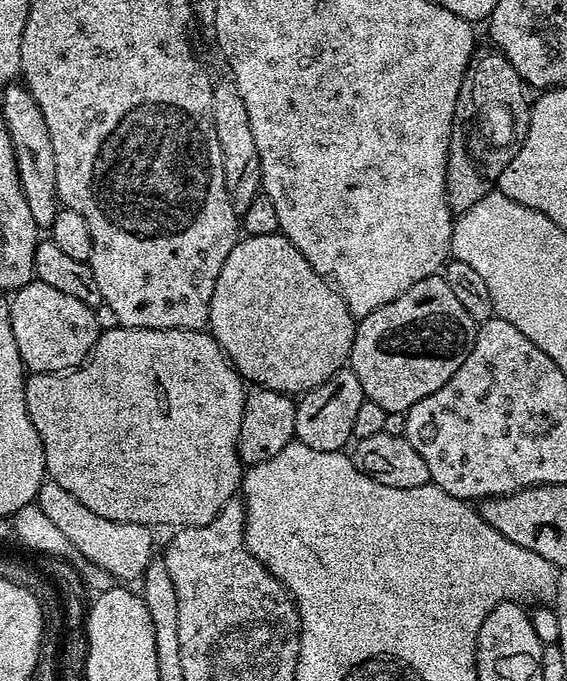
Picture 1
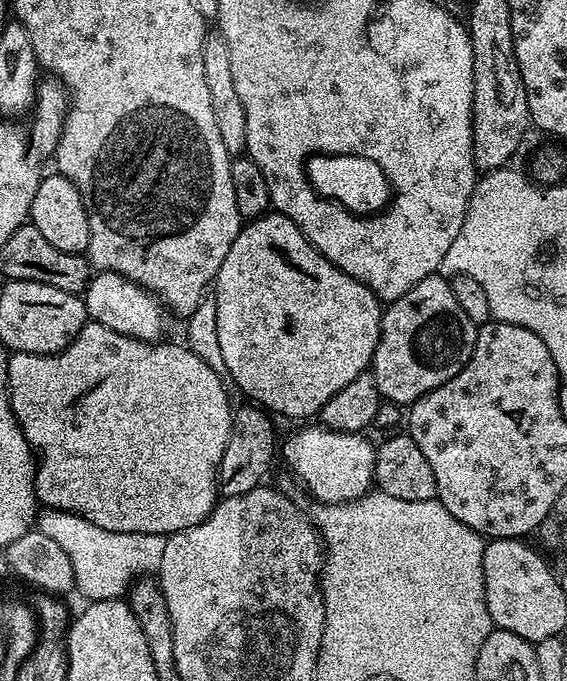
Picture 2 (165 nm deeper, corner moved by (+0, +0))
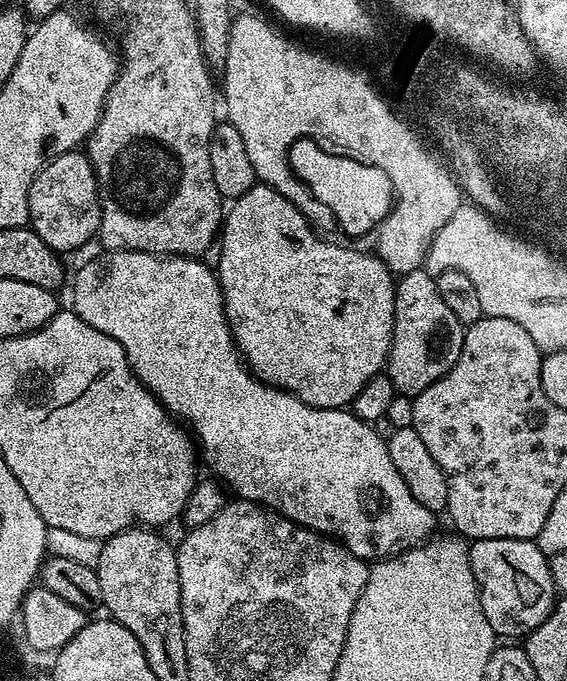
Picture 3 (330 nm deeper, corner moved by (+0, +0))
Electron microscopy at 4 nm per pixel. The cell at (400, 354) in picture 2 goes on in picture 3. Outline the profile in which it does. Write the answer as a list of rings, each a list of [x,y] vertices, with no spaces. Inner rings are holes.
[[[423,267],[403,273],[396,280],[394,330],[386,365],[386,375],[392,379],[397,393],[415,397],[416,393],[426,390],[426,386],[446,375],[454,362],[458,362],[464,329],[465,325],[454,318],[454,310],[442,302],[435,276],[425,272]]]

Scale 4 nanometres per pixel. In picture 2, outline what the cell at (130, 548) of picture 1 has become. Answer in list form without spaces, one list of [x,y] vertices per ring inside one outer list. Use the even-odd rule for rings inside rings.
[[[44,508],[34,521],[35,527],[46,538],[58,542],[70,558],[76,579],[75,591],[85,596],[85,601],[119,600],[132,587],[137,578],[148,578],[159,573],[162,557],[166,551],[168,536],[165,534],[142,534],[141,532],[115,532],[102,530],[94,522],[86,522],[73,512]]]

